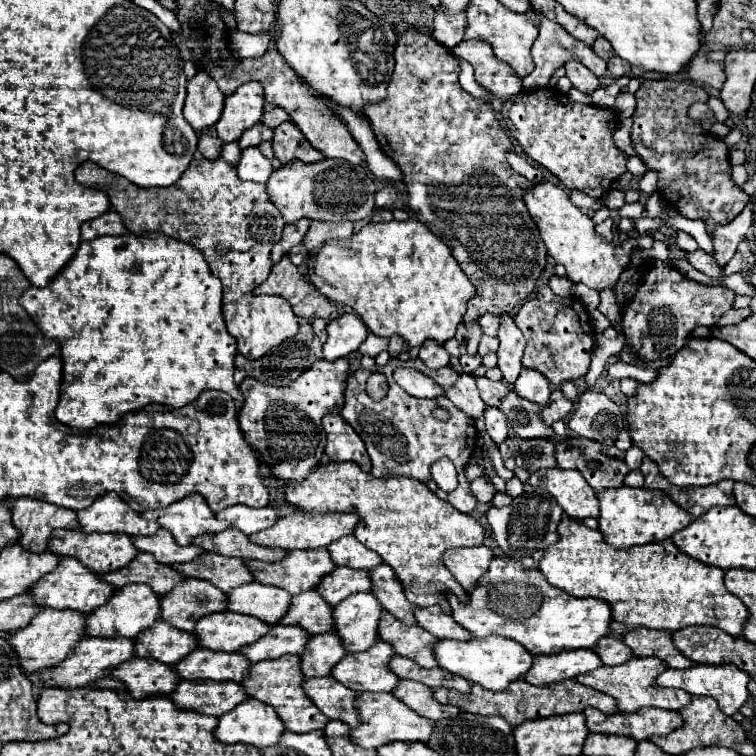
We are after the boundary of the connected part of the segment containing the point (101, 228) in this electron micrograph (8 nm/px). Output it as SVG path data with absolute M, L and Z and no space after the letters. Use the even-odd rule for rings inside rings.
M111 209L107 211L105 215L93 219L93 221L87 221L83 227L81 227L81 237L83 241L85 239L95 239L95 237L101 237L101 235L125 235L129 233L123 219Z

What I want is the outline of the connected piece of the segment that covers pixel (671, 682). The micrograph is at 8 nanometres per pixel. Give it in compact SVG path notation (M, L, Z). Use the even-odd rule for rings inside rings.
M693 665L689 669L667 669L661 675L657 675L655 683L659 687L677 687L687 691L689 695L707 695L713 697L719 703L719 709L725 715L733 715L739 711L739 707L747 701L749 691L747 691L747 683L749 677L743 675L743 671L735 669L735 665Z

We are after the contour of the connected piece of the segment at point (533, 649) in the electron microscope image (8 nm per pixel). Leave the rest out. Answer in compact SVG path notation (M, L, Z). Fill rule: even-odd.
M493 557L487 575L479 577L475 587L467 591L469 595L467 603L457 601L457 597L451 591L443 591L451 603L453 619L475 637L501 635L521 643L531 655L555 655L565 649L589 647L599 655L603 665L617 665L633 657L621 639L605 637L611 623L611 609L607 609L603 601L595 601L593 597L585 599L571 597L561 589L549 585L537 569L519 569L519 567L523 565L519 565L515 559ZM537 593L541 595L539 609L537 609Z

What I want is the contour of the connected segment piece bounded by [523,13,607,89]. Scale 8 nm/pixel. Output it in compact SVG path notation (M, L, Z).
M537 13L537 19L539 19L539 37L537 37L537 41L533 43L535 71L523 79L523 87L525 87L525 89L547 87L547 83L549 83L553 71L555 71L557 67L561 67L563 61L571 61L571 59L583 63L583 65L585 65L585 67L587 67L595 77L603 77L603 75L607 73L607 65L605 65L605 61L603 61L601 57L597 57L597 55L593 53L591 47L583 45L581 41L575 41L575 37L571 37L563 27L555 25L553 21L549 21L547 17L543 17L541 13Z

